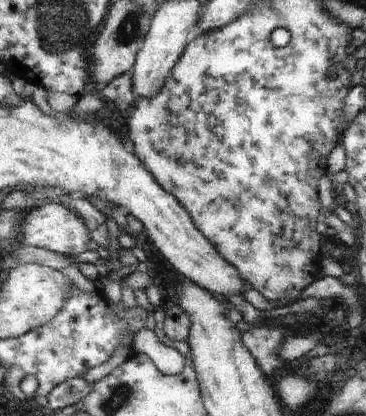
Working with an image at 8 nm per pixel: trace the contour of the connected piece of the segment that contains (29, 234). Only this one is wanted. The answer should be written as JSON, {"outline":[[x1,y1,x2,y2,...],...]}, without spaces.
{"outline":[[45,202,37,208,27,210,21,222,21,244,22,246,35,246,43,248,55,254,63,256,77,256,88,250,87,244,92,238,89,236,89,230,85,222,73,210,56,202]]}

